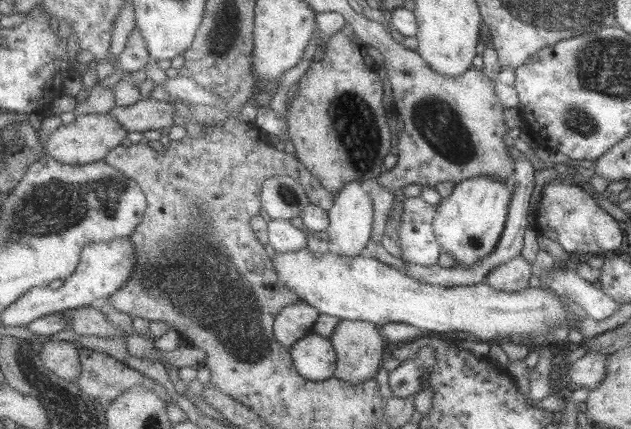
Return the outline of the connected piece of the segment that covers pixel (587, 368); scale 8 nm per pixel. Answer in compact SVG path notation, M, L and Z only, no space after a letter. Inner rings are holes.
M587 350L584 355L567 366L567 377L563 380L573 389L597 387L606 374L608 353Z

